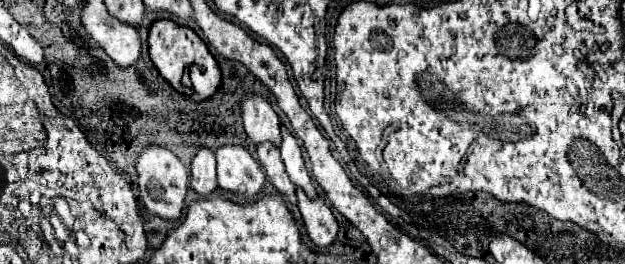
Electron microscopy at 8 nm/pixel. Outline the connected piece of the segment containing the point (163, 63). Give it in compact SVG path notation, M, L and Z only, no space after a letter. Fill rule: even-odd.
M155 20L149 28L149 40L147 42L149 42L149 56L155 64L155 68L175 90L191 96L193 100L205 100L205 98L215 94L215 90L219 88L219 82L221 82L219 66L217 66L215 58L209 54L207 44L189 26L181 28L173 20ZM185 70L189 70L189 76L193 82L191 88L183 86L183 82L181 82Z

